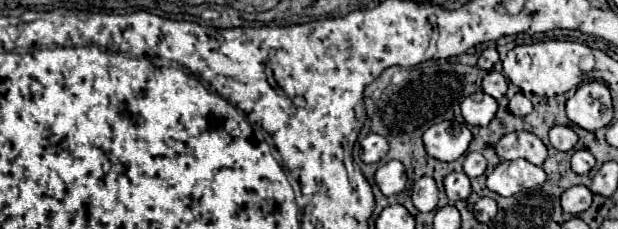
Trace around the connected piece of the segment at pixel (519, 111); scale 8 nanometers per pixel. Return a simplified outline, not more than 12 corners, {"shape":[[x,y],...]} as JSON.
{"shape":[[518,92],[510,98],[508,110],[516,116],[528,116],[532,102]]}

